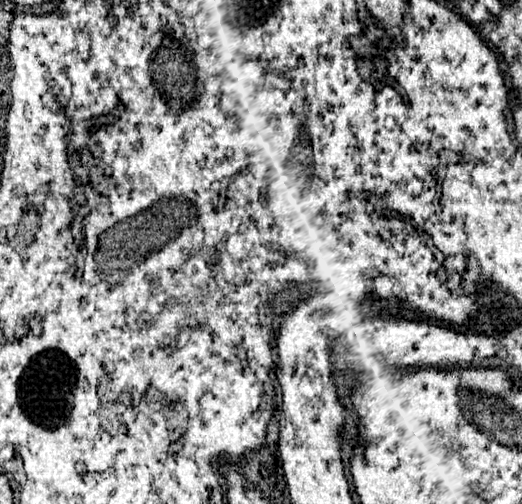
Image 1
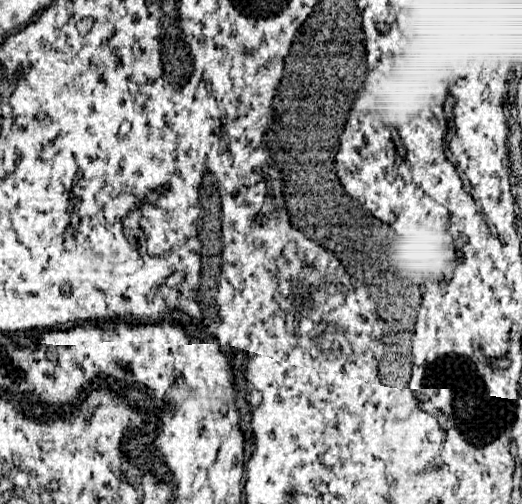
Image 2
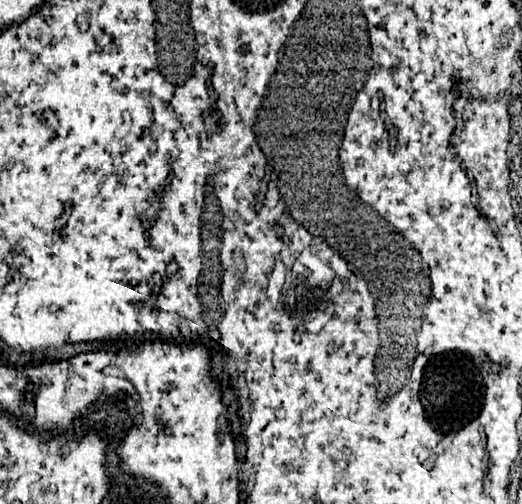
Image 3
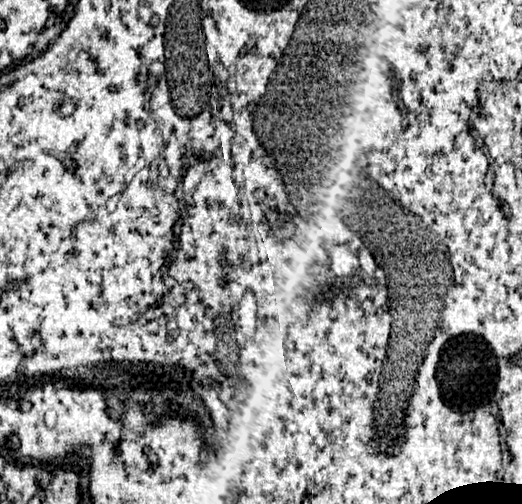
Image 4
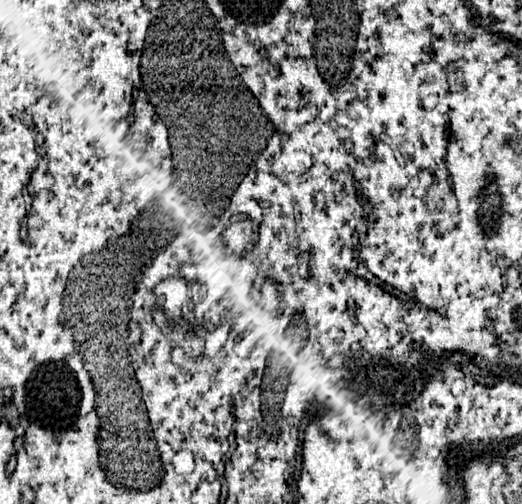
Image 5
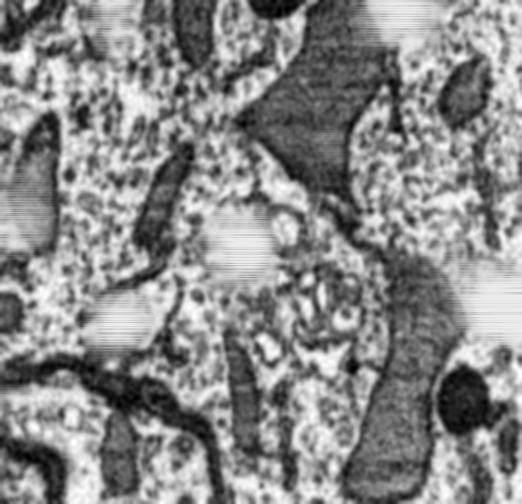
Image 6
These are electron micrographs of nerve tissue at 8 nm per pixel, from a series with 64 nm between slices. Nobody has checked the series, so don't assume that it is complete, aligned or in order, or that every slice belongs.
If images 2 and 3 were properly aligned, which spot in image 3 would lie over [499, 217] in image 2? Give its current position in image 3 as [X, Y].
[499, 211]

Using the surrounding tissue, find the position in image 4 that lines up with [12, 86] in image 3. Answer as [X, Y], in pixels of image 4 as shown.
[26, 123]

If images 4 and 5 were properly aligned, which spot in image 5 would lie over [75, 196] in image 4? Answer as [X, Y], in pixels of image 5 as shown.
[450, 173]

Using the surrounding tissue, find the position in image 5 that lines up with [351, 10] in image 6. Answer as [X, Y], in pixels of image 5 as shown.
[175, 15]

